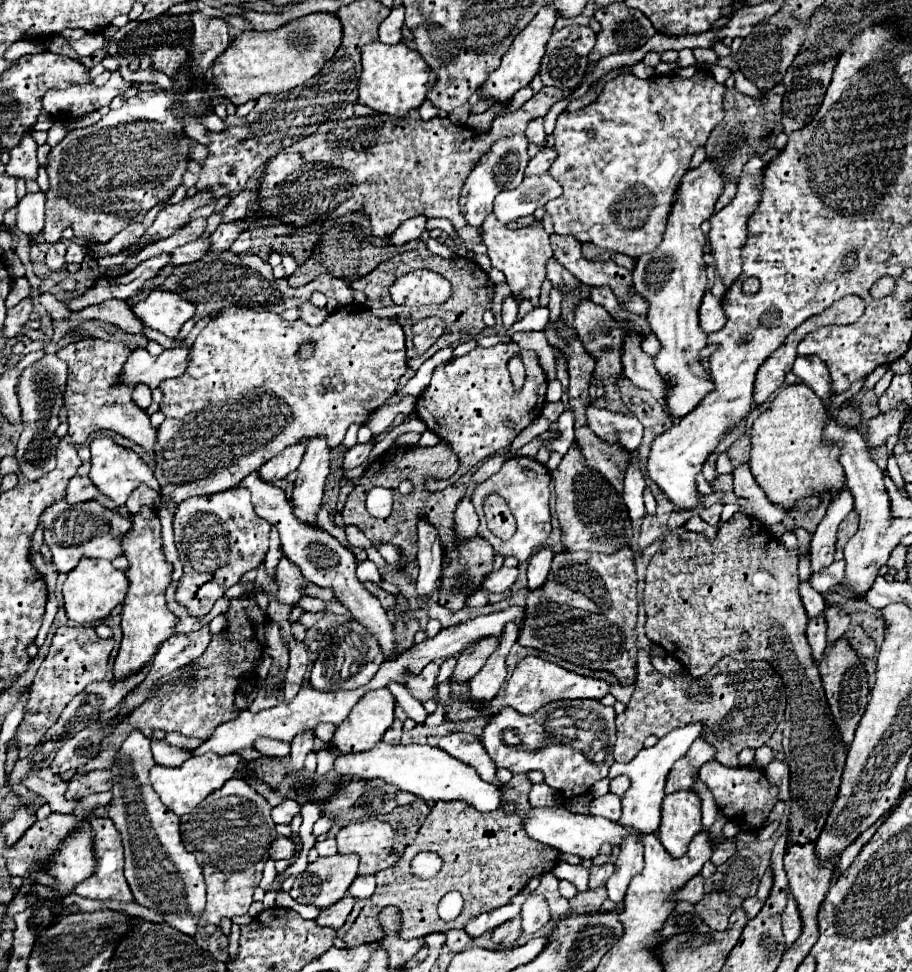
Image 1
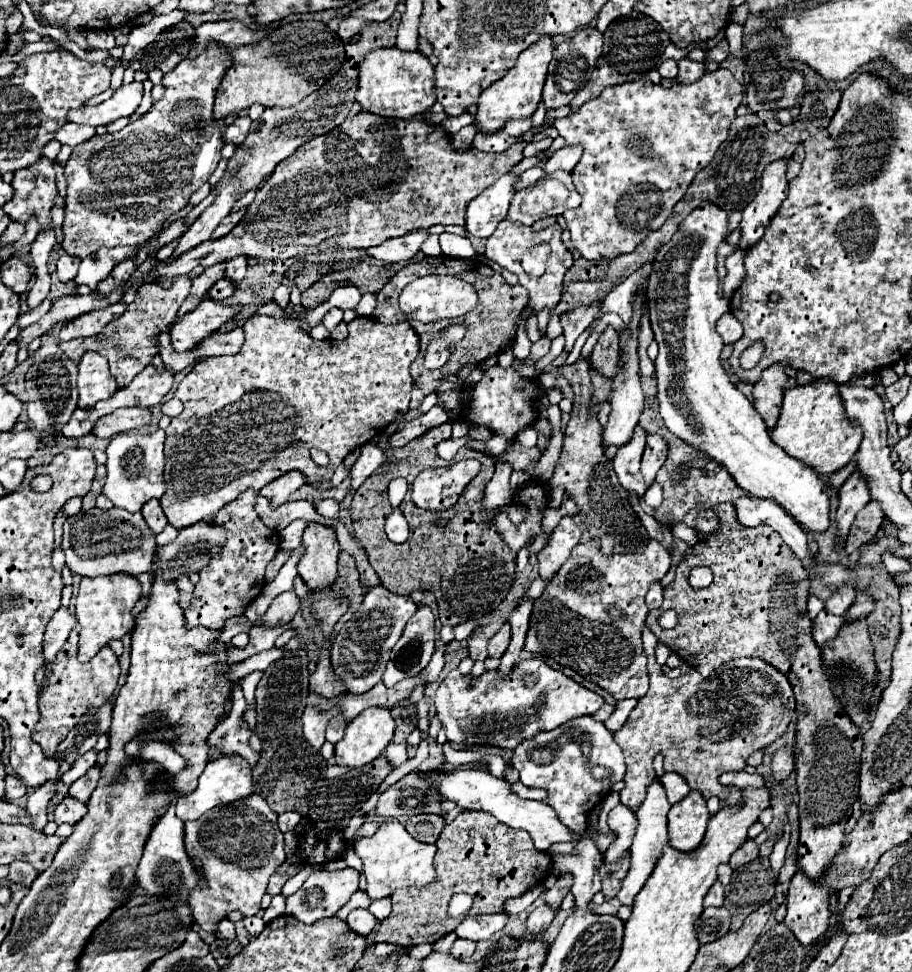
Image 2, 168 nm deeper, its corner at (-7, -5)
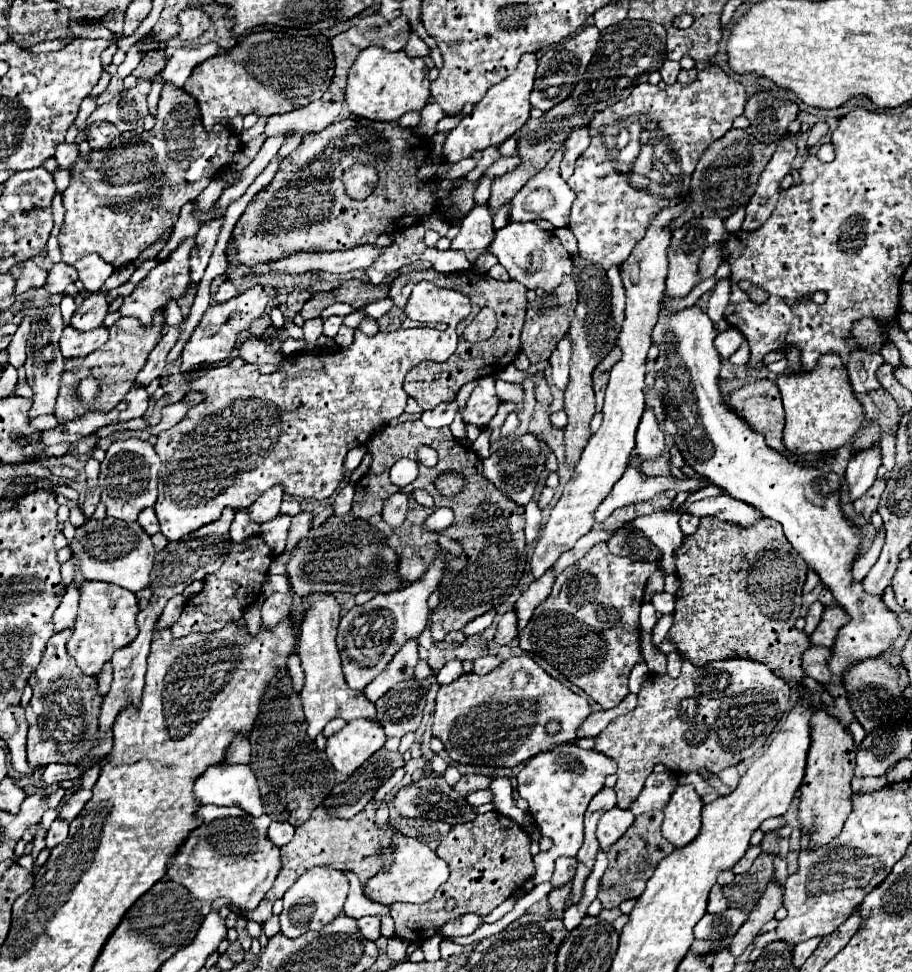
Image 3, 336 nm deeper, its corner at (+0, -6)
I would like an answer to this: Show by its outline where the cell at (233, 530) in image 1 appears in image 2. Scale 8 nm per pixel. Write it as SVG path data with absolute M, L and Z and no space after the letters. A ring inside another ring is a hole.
M251 489L241 493L231 505L225 505L211 525L221 527L227 531L225 545L219 555L211 557L211 561L201 569L201 579L195 585L191 605L185 609L185 623L187 627L207 627L207 629L221 629L229 617L241 615L245 607L261 593L265 567L279 551L279 533L267 527L257 511L255 511L257 493Z

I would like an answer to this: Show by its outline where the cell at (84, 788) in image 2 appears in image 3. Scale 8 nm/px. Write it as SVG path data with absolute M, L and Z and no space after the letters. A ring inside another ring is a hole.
M80 788L78 792L74 792L74 794L68 798L66 806L60 808L58 818L70 824L70 822L82 812L82 808L84 808L84 804L90 800L90 796L92 796L92 792L90 792L90 790L84 790L84 788Z

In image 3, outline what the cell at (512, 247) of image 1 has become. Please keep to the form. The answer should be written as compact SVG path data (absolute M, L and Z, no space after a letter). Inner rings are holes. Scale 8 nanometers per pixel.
M510 222L502 230L496 230L490 252L508 270L510 278L518 280L528 290L542 288L544 292L552 292L572 270L572 258L564 250L560 240L552 232L538 230L534 222Z

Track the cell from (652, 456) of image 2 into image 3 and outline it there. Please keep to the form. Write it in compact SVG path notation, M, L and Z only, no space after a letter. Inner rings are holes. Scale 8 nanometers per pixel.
M646 406L640 426L638 426L638 434L636 434L636 452L642 460L648 458L656 458L664 452L664 432L658 426L656 414L652 412L652 408Z

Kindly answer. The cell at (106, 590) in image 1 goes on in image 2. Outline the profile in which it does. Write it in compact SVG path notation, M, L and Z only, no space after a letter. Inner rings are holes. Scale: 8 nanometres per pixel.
M127 573L81 579L75 603L75 617L79 623L79 661L89 661L111 639L121 639L125 633L133 631L135 617L131 615L131 609L139 601L139 597L141 585L135 577Z

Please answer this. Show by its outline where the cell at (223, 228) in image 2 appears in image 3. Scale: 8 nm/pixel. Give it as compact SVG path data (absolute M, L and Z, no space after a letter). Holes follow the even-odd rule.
M212 220L212 222L204 224L200 228L200 232L196 234L196 242L194 242L194 248L190 254L190 282L194 286L200 284L202 274L208 266L210 254L214 250L214 244L216 244L216 238L220 232L220 224L222 224L222 220Z

